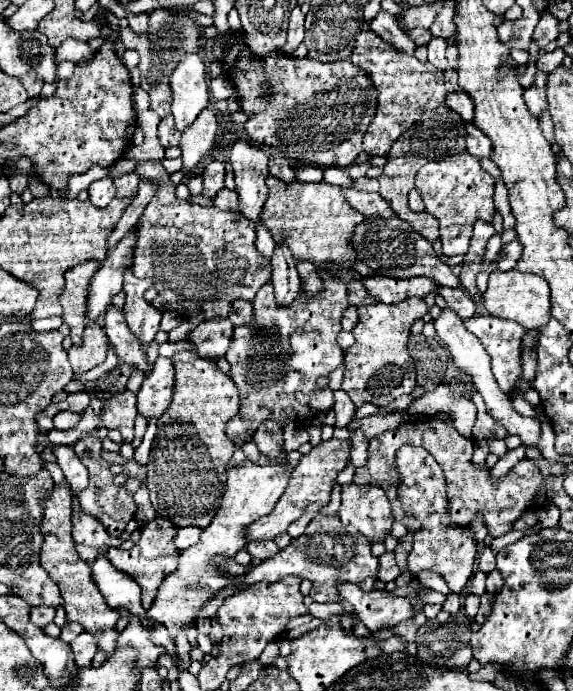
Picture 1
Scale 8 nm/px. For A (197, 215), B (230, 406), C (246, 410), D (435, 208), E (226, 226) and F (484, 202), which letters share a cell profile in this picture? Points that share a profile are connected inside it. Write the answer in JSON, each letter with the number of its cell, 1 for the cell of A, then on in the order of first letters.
{"A":1,"B":2,"C":3,"D":4,"E":1,"F":4}

